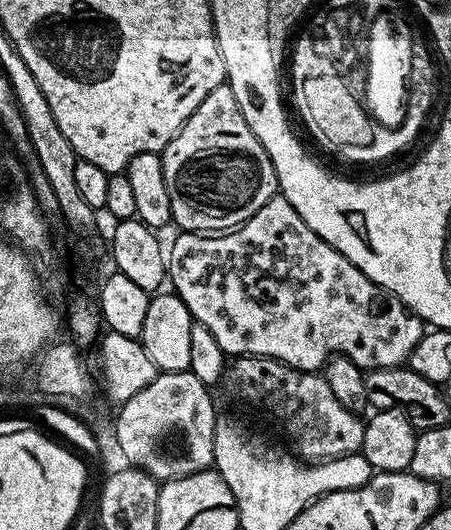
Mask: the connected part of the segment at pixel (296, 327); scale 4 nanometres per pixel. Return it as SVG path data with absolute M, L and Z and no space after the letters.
M275 195L270 201L263 203L263 207L259 207L259 211L255 211L255 215L251 215L251 219L247 219L235 229L217 231L212 235L196 231L181 231L176 235L178 237L174 239L173 246L168 246L167 249L168 284L171 286L172 292L183 299L194 322L205 327L215 337L219 347L226 355L273 357L296 369L310 371L320 370L330 357L340 355L351 359L363 371L396 369L408 362L411 351L415 351L415 343L419 343L419 339L427 332L426 322L422 321L417 314L412 313L395 294L388 293L382 285L376 285L367 275L363 275L363 271L359 271L359 267L355 267L355 263L351 263L342 253L335 251L335 247L331 247L331 243L327 243L319 235L315 235L315 231L311 231L311 227L307 227L307 223L299 215L299 211L295 211L295 207L291 207L291 203L287 203L287 199L283 196Z

